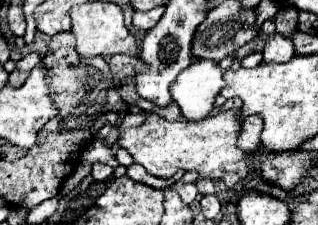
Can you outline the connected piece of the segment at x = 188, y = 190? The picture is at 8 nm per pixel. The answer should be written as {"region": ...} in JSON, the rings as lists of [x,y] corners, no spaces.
{"region":[[[186,172],[180,180],[171,186],[187,205],[191,205],[198,196],[198,190],[196,190],[196,184],[194,184],[196,178],[198,178],[197,172]]]}

